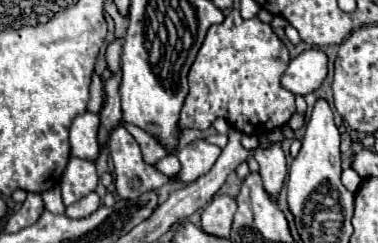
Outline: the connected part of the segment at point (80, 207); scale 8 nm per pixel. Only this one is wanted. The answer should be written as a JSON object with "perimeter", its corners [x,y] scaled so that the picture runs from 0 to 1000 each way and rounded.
{"perimeter":[[[238,794],[238,802],[228,802],[222,819],[201,827],[196,844],[175,852],[175,885],[180,885],[185,901],[222,901],[222,893],[243,885],[259,852],[265,852],[265,811],[259,811],[254,794]]]}

